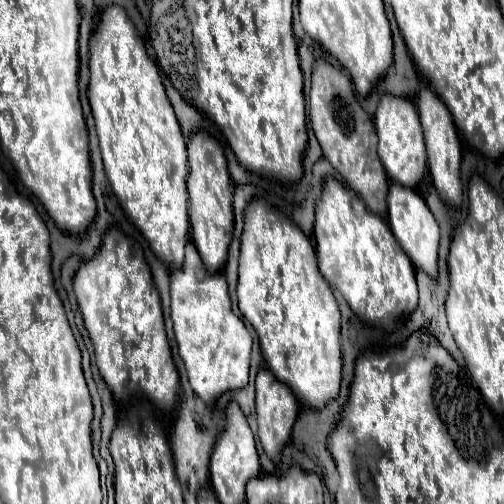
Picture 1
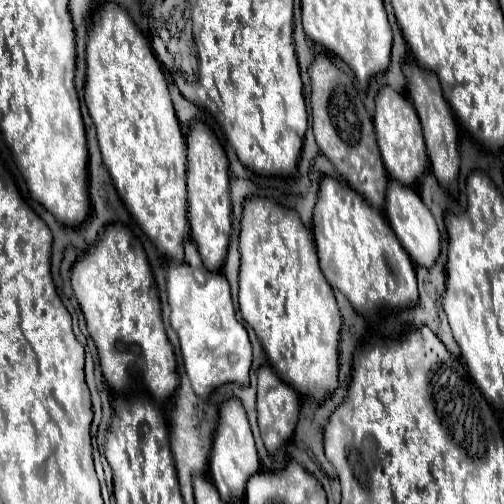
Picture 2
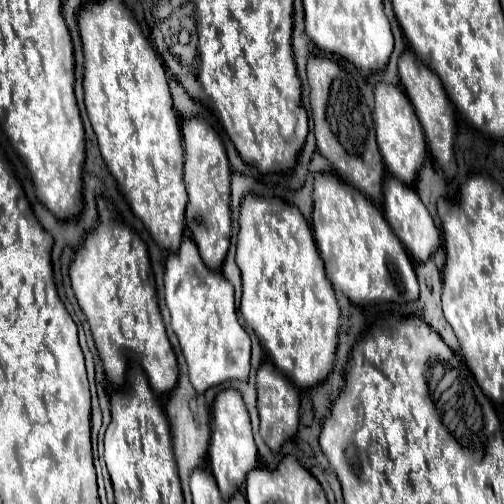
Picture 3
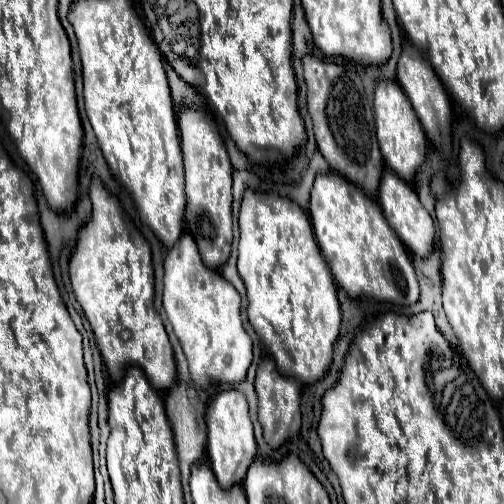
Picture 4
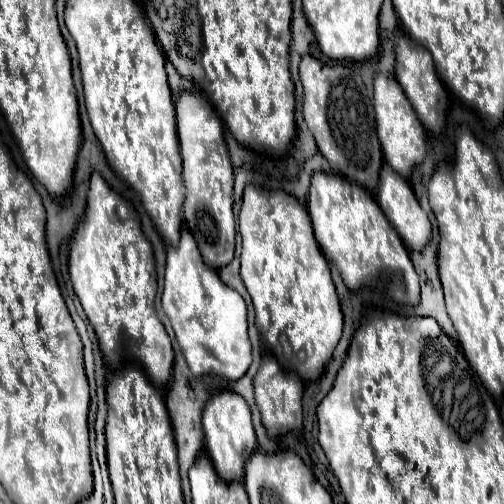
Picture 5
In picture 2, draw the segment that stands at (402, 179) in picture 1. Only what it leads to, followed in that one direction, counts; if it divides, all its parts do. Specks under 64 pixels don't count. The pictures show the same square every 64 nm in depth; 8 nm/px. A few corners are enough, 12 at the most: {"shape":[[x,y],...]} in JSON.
{"shape":[[390,86],[374,128],[390,178],[412,186],[428,168],[412,102]]}

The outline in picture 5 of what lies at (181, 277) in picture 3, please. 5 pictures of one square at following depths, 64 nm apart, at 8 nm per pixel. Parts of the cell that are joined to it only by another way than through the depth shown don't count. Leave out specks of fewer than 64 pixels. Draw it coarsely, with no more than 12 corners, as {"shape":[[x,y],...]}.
{"shape":[[182,230],[162,308],[190,372],[240,380],[242,296]]}

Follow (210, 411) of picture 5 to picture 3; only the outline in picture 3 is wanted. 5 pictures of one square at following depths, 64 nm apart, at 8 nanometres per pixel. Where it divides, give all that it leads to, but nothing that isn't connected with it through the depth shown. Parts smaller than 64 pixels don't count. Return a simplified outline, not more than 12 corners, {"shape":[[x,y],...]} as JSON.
{"shape":[[216,396],[208,448],[224,500],[258,466],[242,396]]}

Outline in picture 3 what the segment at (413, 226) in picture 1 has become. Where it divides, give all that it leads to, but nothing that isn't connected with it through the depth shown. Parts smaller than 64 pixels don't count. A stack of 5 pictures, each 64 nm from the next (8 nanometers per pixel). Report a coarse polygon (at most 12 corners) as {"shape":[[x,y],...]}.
{"shape":[[388,174],[382,212],[408,254],[428,262],[440,234],[416,190]]}

